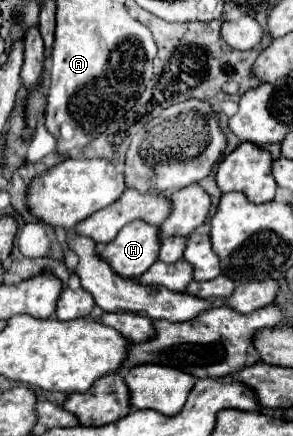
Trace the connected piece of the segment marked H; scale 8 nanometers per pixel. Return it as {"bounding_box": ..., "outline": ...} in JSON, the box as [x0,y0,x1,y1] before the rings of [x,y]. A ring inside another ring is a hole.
{"bounding_box":[98,224,160,278],"outline":[[[128,224],[120,234],[98,250],[98,256],[110,264],[122,278],[140,278],[156,260],[160,248],[160,230],[150,224]]]}

